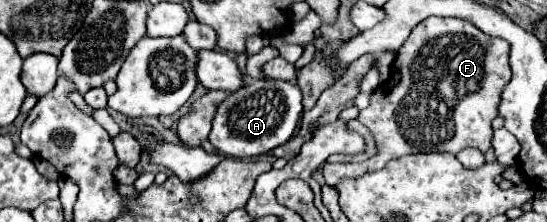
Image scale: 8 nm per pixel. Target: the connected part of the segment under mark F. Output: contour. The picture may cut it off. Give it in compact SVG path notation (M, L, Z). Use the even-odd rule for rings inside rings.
M430 17L412 29L406 43L394 61L394 71L386 83L382 83L372 95L370 105L358 113L358 121L370 129L376 139L378 153L362 163L324 163L324 179L328 185L336 185L342 177L358 177L366 171L382 169L390 159L398 159L410 153L422 151L450 151L456 155L466 147L488 151L492 147L492 119L498 115L500 95L510 81L508 65L509 43L498 37L488 37L472 23L454 17Z

